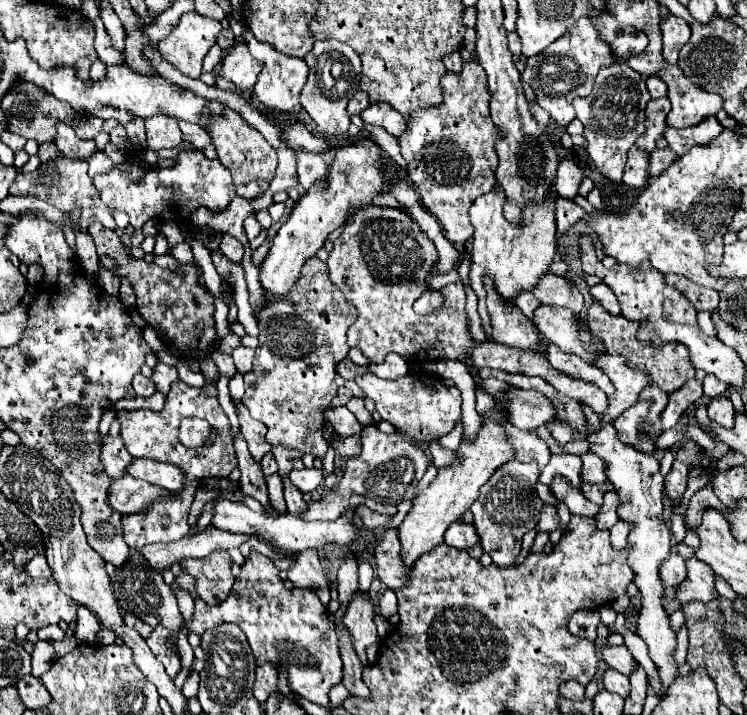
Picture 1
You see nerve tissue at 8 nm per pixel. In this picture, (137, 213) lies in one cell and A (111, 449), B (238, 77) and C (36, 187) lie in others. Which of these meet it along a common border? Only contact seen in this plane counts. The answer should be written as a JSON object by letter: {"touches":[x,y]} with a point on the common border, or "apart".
{"A":"apart","B":"apart","C":{"touches":[96,187]}}

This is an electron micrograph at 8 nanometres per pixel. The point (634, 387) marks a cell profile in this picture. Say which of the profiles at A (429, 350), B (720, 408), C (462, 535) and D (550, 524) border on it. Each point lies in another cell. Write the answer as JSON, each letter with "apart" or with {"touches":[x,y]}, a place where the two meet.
{"A":{"touches":[606,407]},"B":"apart","C":"apart","D":"apart"}

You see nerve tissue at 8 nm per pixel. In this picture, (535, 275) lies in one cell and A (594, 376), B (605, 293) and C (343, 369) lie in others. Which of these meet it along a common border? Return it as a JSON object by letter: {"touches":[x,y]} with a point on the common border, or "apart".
{"A":"apart","B":"apart","C":"apart"}

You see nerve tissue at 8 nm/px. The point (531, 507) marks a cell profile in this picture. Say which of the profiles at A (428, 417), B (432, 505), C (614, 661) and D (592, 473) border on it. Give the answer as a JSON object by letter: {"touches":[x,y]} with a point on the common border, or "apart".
{"A":"apart","B":{"touches":[488,479]},"C":"apart","D":"apart"}

